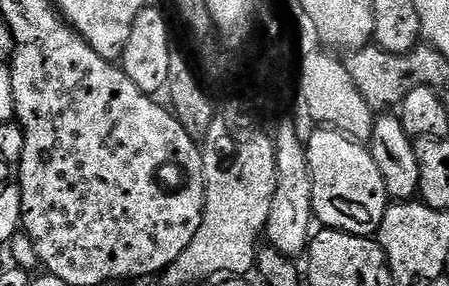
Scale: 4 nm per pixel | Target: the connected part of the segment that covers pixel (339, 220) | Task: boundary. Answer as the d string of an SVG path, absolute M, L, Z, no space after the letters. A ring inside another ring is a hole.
M317 128L314 131L313 135L308 135L305 155L313 177L316 221L330 230L342 230L364 238L376 235L391 199L372 150L368 145L348 138L340 130Z

